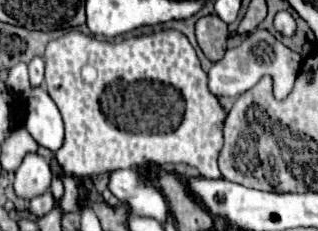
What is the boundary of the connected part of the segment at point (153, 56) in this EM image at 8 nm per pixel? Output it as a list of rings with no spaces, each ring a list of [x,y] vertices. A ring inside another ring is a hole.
[[[71,30],[47,44],[43,60],[47,92],[65,122],[65,144],[55,158],[67,174],[93,180],[99,192],[107,188],[107,172],[137,168],[147,162],[155,162],[159,166],[185,162],[195,166],[203,178],[221,178],[221,172],[217,170],[217,154],[221,150],[221,122],[225,120],[225,110],[217,98],[209,94],[205,70],[201,68],[195,48],[189,44],[185,34],[177,30],[161,30],[121,42],[105,42],[91,34]],[[171,104],[185,104],[179,124],[171,122]]]

